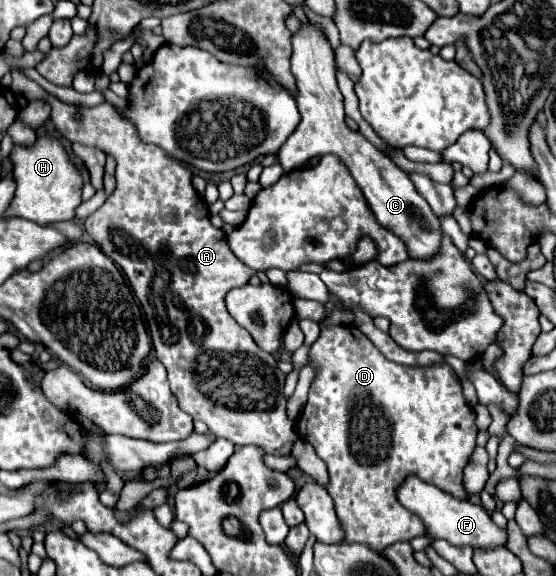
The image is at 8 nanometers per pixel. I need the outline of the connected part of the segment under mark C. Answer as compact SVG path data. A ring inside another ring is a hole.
M311 20L301 22L301 28L291 38L293 56L291 56L291 74L297 84L297 108L301 122L295 132L279 150L279 162L283 170L295 170L305 166L311 158L319 154L339 154L343 164L349 168L351 176L363 190L377 222L399 236L413 260L431 260L441 250L441 224L427 200L415 190L407 172L403 172L389 156L379 152L361 132L351 130L345 124L343 94L337 86L333 48L325 32Z

